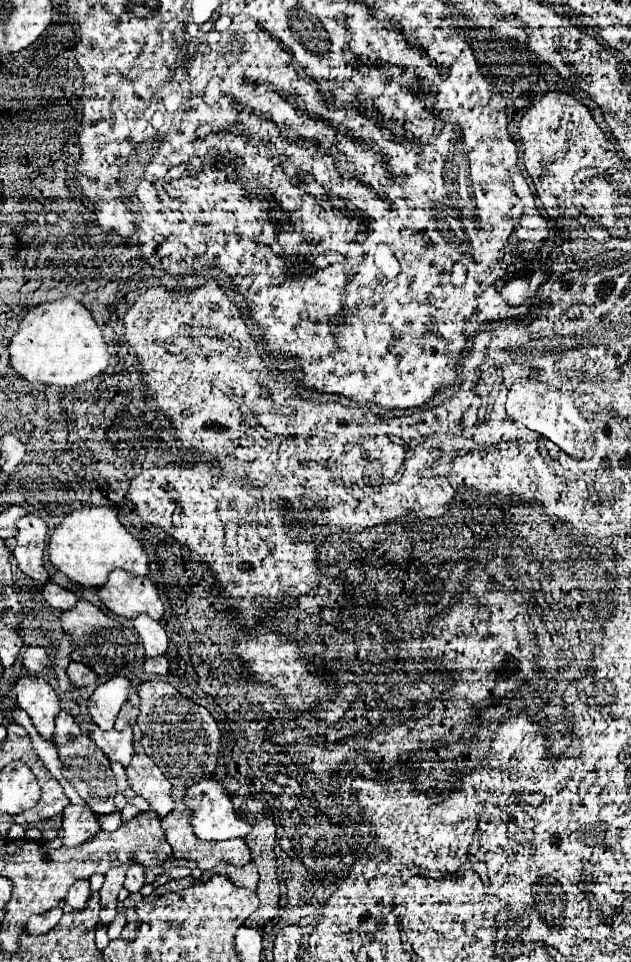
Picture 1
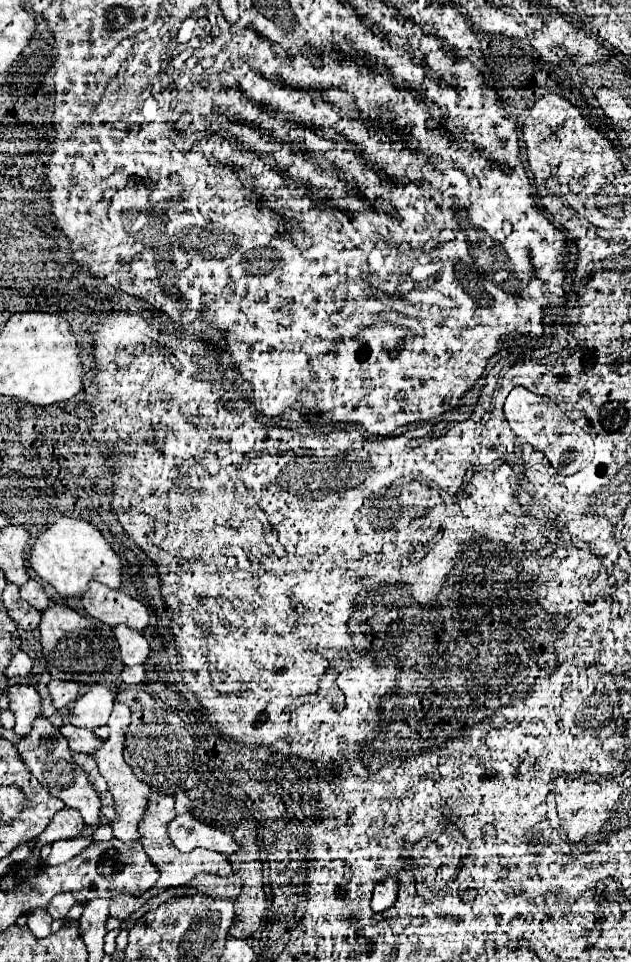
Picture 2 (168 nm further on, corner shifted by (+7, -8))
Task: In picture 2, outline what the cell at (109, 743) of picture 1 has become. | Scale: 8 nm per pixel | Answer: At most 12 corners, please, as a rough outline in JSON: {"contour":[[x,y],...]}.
{"contour":[[63,725],[61,735],[77,753],[95,753],[103,739],[89,729]]}

